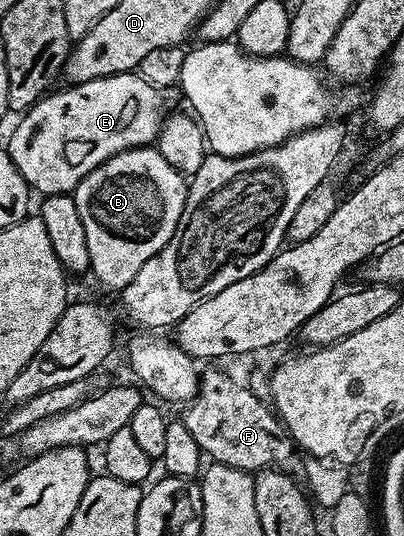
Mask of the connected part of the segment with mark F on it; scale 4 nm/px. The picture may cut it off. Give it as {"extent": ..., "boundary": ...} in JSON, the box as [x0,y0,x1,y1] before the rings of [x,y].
{"extent":[180,367,304,479],"boundary":[[[212,367],[201,374],[197,394],[185,406],[186,414],[181,414],[180,420],[192,431],[192,439],[203,454],[213,462],[238,468],[249,473],[258,473],[264,469],[276,468],[291,477],[298,479],[304,474],[303,458],[296,454],[296,447],[290,440],[285,426],[277,418],[277,414],[266,406],[248,389],[245,384],[226,377],[219,368]]]}

